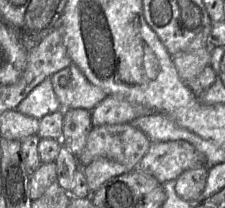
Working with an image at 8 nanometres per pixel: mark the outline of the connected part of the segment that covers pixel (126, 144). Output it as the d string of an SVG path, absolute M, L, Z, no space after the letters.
M130 123L95 126L84 148L75 157L82 167L103 157L124 165L130 171L137 168L150 143L148 136Z

